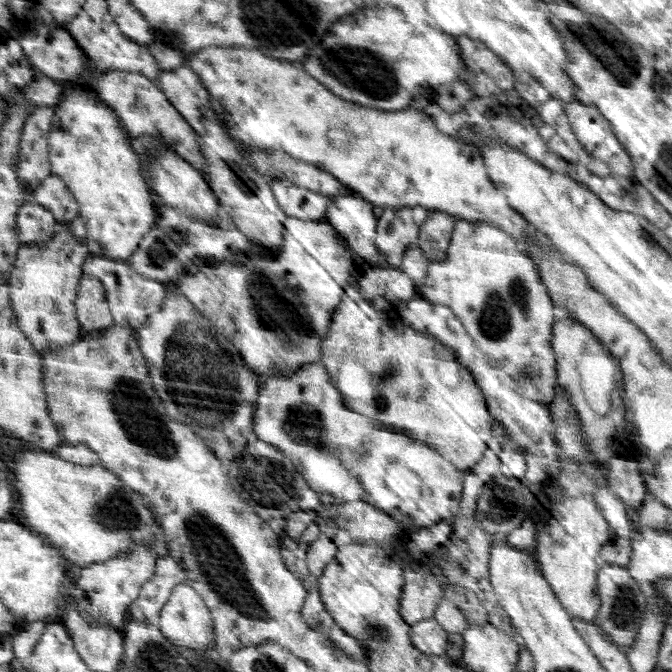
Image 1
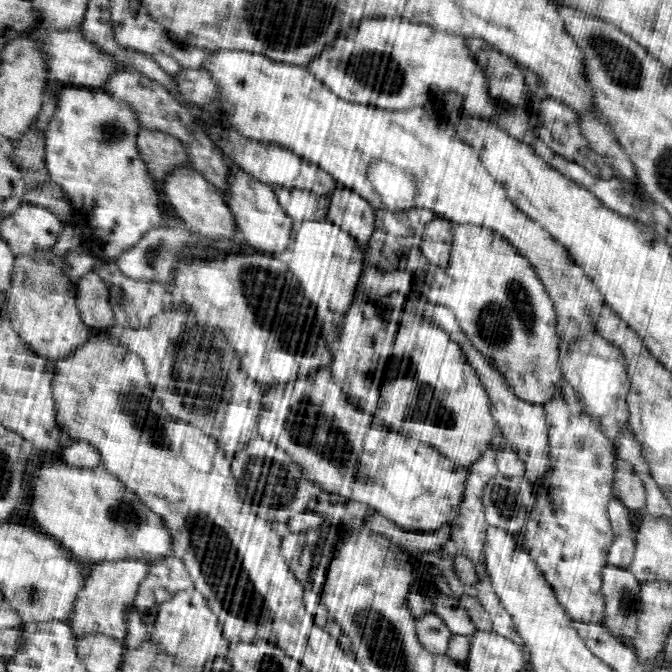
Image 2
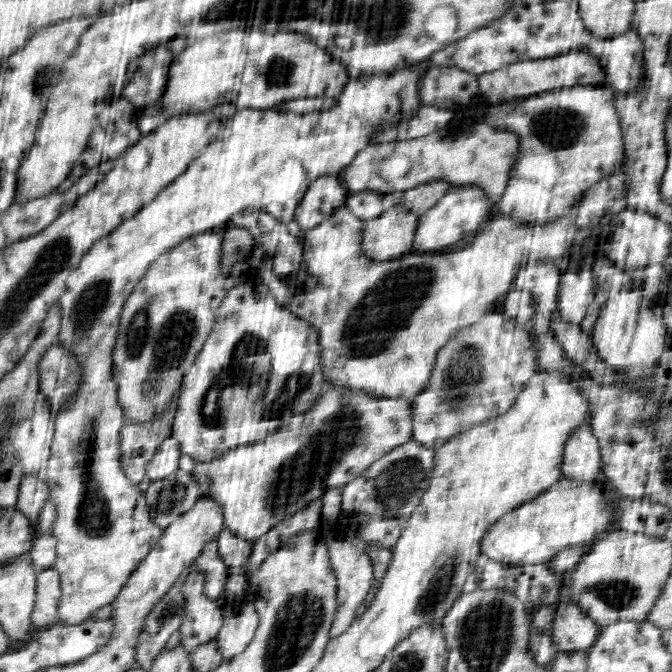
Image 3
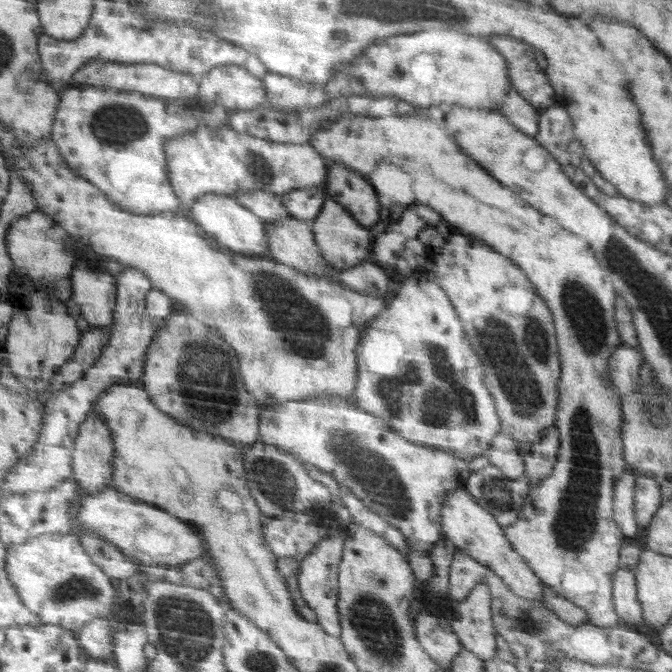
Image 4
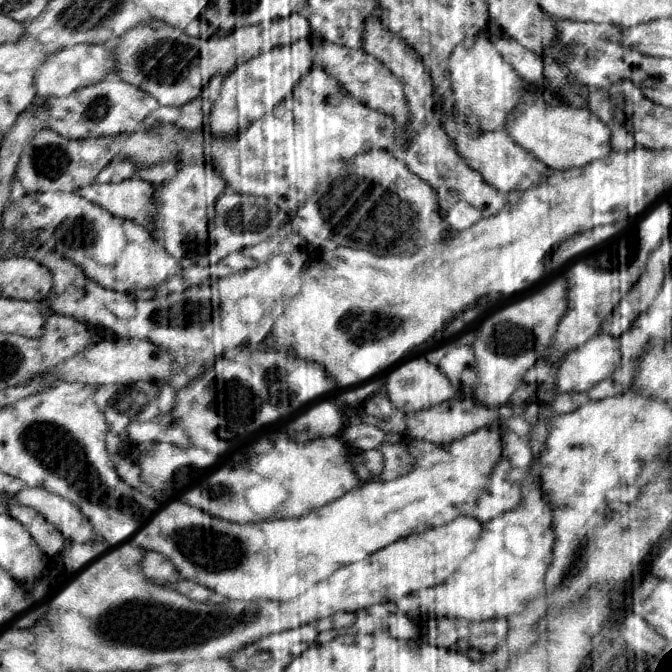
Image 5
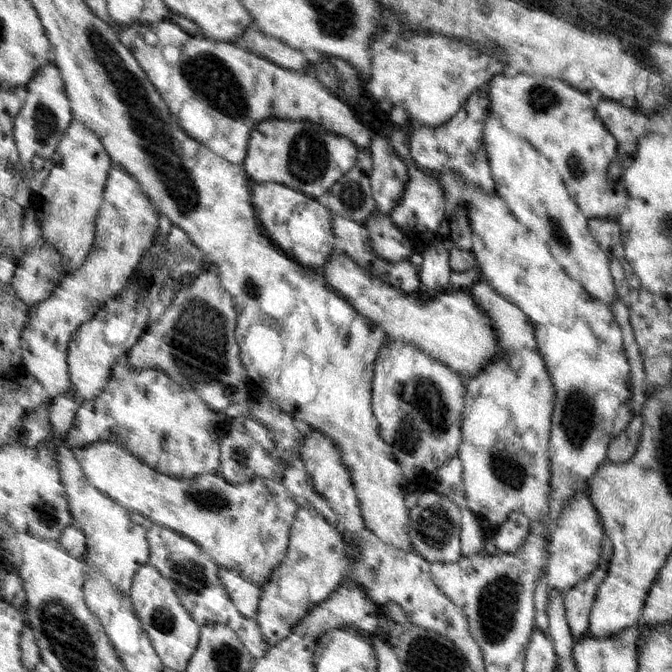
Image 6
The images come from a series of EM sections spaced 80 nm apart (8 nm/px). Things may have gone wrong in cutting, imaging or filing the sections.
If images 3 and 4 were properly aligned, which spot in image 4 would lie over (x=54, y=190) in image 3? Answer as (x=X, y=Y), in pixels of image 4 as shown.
(x=617, y=190)

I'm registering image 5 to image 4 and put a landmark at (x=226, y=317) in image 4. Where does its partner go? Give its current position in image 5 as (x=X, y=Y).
(x=419, y=267)

